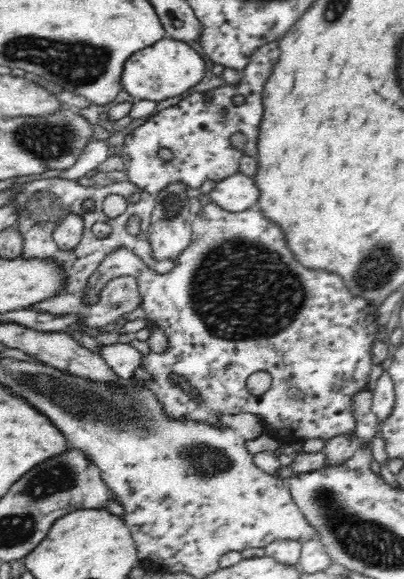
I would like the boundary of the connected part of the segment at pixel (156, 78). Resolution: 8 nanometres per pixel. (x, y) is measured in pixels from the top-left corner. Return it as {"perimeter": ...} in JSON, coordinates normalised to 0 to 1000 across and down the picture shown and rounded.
{"perimeter":[[[418,64],[391,69],[379,79],[334,90],[309,109],[300,131],[309,157],[334,173],[379,173],[396,176],[458,162],[473,150],[488,149],[507,135],[512,107],[507,100],[468,76]]]}

